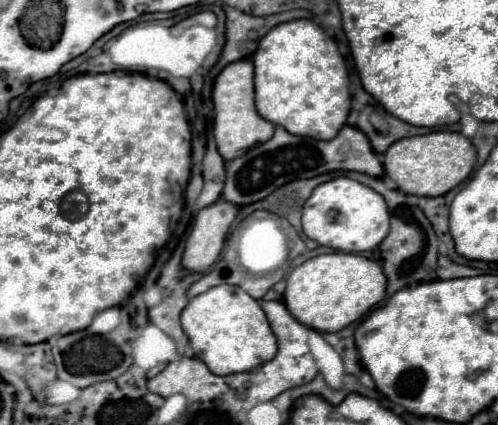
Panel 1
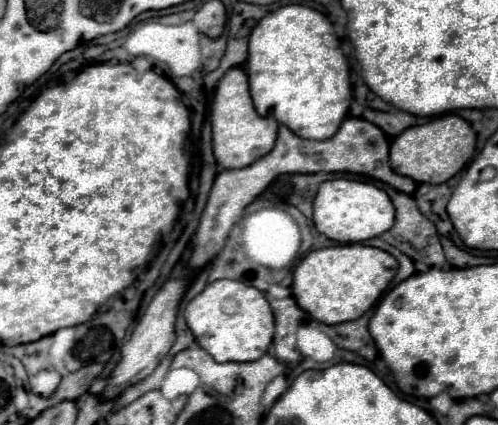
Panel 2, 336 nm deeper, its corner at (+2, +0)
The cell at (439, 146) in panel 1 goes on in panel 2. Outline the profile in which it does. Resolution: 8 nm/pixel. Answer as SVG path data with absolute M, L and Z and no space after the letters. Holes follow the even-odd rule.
M443 115L425 125L415 125L405 129L391 143L391 167L399 175L411 177L417 183L445 183L457 175L475 153L475 131L473 127L457 117Z

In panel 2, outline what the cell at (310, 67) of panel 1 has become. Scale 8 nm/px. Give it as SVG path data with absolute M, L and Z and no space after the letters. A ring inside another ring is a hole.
M285 5L277 11L265 15L261 23L251 31L249 37L249 57L245 63L249 75L251 97L259 115L275 117L279 123L287 125L295 135L303 139L329 139L337 133L337 127L349 113L351 105L351 83L349 65L339 47L331 21L321 13L305 5Z

